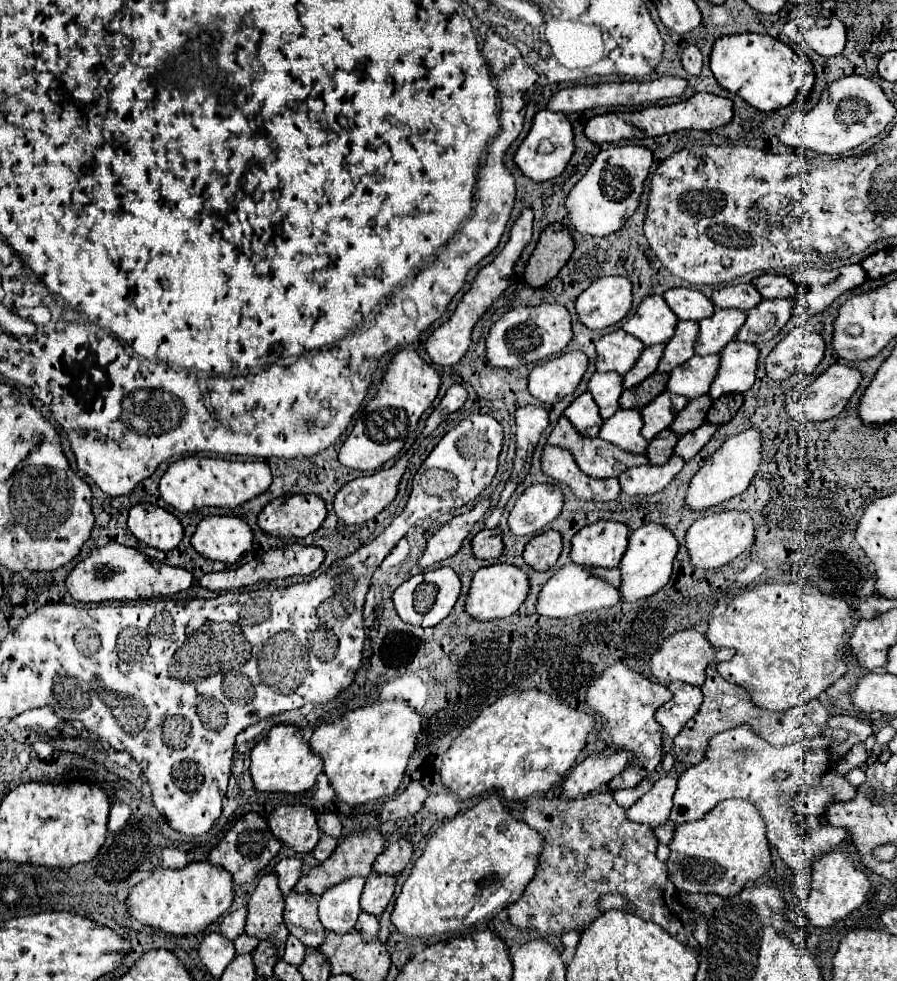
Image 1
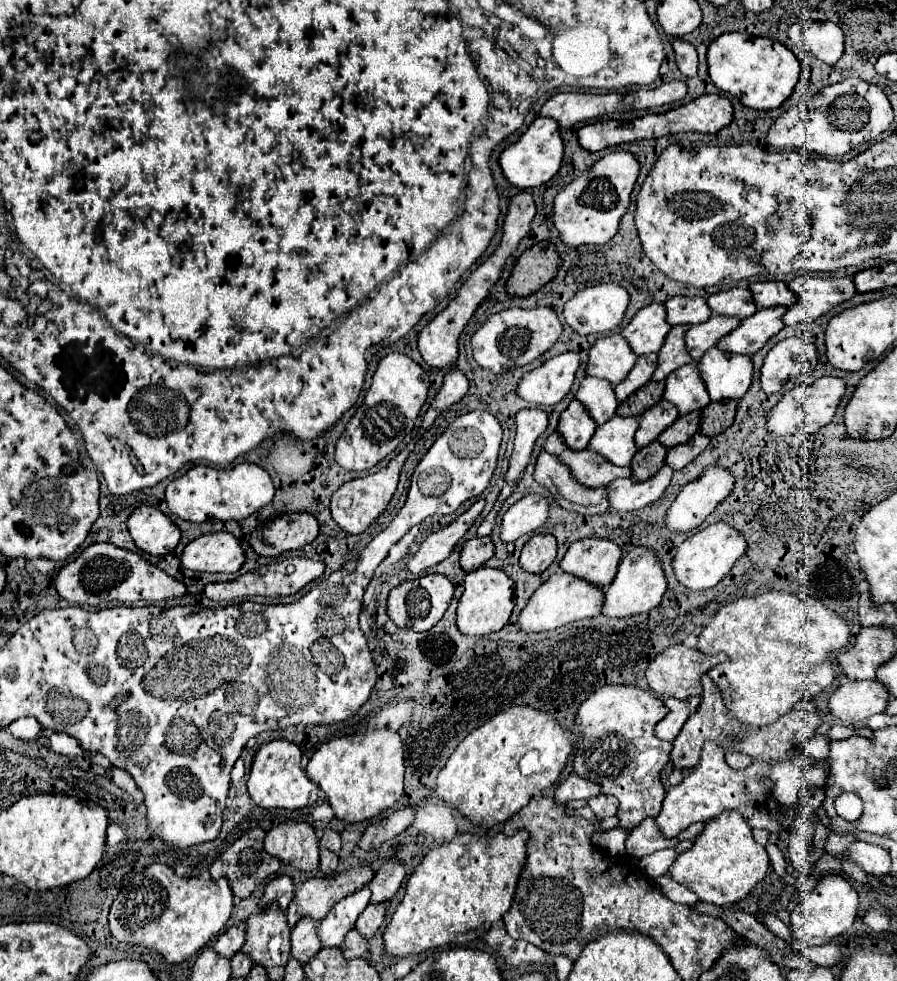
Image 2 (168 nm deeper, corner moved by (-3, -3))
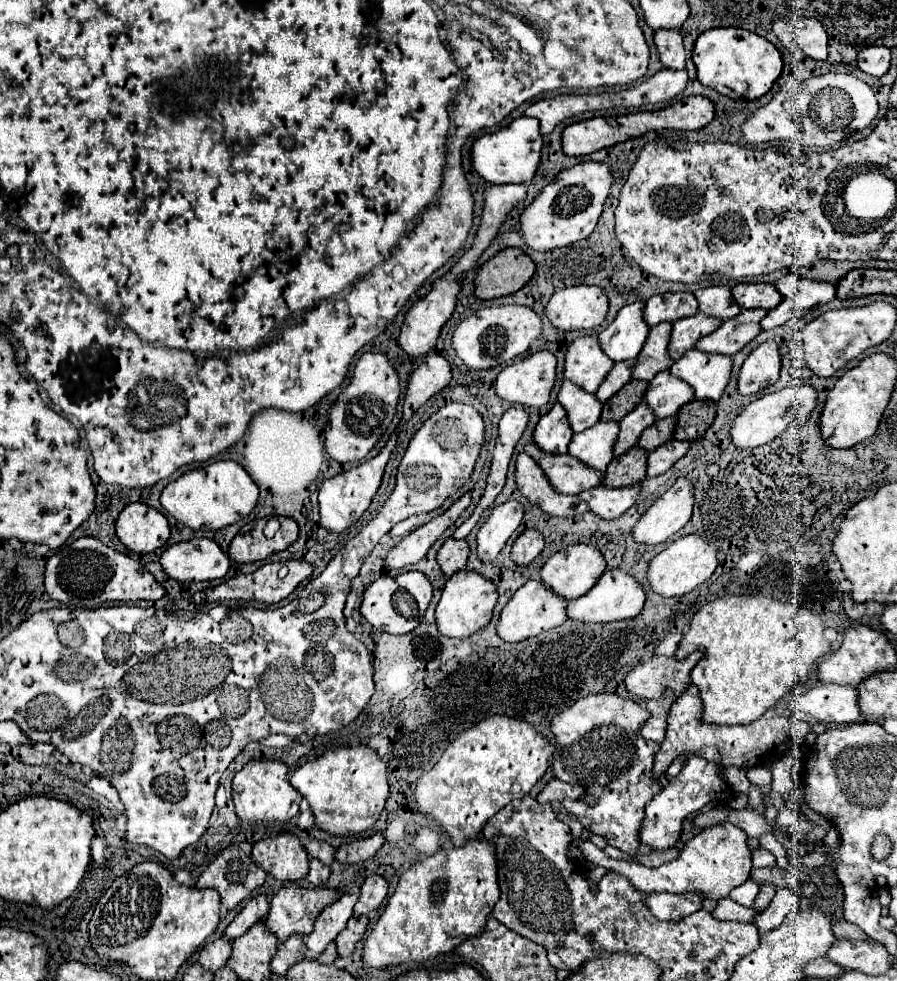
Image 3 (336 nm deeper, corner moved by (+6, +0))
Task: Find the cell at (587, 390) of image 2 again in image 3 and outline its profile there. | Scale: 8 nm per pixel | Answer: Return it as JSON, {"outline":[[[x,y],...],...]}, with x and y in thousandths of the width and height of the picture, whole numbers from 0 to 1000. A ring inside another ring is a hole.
{"outline":[[[628,388],[621,407],[630,415],[637,437],[641,441],[657,437],[670,425],[670,411],[666,409],[666,405],[637,388]]]}

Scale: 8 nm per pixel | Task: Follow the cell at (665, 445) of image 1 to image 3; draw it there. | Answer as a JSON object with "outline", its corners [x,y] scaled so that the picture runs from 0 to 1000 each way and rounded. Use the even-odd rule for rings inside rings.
{"outline":[[[712,454],[703,456],[697,464],[686,466],[674,480],[672,494],[677,496],[699,496],[719,488],[721,462]]]}

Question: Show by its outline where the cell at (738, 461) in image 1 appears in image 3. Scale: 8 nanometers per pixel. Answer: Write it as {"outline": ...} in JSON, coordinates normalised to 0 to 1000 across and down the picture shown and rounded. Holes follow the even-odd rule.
{"outline":[[[757,486],[712,529],[706,547],[712,554],[739,554],[755,543],[773,525],[775,498],[766,486]]]}

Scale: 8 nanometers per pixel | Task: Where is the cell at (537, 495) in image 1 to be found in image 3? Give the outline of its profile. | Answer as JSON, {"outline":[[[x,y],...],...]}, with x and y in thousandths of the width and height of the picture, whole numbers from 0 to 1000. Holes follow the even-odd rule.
{"outline":[[[565,511],[561,515],[554,515],[545,529],[538,533],[538,537],[532,543],[532,566],[538,572],[547,572],[556,566],[556,562],[563,558],[565,549],[572,545],[572,541],[583,531],[585,517],[579,511]]]}

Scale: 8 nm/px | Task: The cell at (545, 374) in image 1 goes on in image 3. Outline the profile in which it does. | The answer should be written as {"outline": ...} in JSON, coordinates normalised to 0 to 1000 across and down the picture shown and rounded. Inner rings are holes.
{"outline":[[[612,358],[594,360],[563,374],[552,386],[552,399],[583,415],[605,415],[612,409],[621,382],[621,364]]]}

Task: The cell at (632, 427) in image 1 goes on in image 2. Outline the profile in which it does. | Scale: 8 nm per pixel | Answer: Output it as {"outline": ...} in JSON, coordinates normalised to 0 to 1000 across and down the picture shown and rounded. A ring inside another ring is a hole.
{"outline":[[[685,424],[673,434],[664,436],[662,444],[656,451],[656,459],[664,459],[680,473],[702,475],[702,469],[711,459],[707,453],[709,438],[711,438],[709,426]]]}

